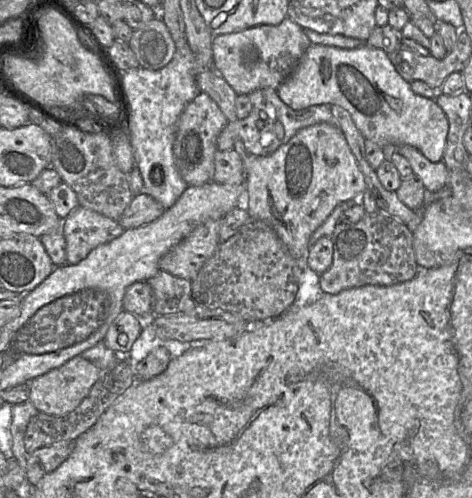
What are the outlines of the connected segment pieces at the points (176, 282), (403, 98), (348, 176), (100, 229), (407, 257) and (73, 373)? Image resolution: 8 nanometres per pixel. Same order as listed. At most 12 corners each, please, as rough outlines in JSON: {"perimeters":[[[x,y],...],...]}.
{"perimeters":[[[160,270],[146,281],[152,313],[193,310],[191,281]],[[311,44],[277,88],[443,161],[449,124],[388,54]],[[338,126],[267,156],[237,139],[251,218],[295,259],[365,178]],[[79,205],[62,221],[66,262],[124,230]],[[387,212],[338,223],[326,294],[419,273],[413,234]],[[80,355],[32,379],[29,400],[54,416],[88,395],[99,368]]]}

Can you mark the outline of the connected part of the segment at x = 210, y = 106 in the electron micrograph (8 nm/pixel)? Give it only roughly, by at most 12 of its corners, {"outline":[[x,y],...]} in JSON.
{"outline":[[200,92],[183,110],[173,153],[188,186],[213,180],[228,120]]}

